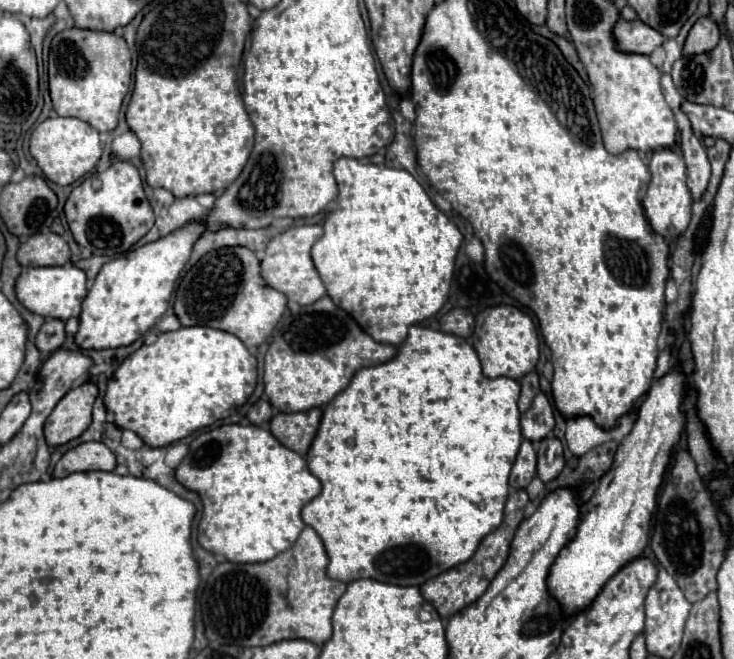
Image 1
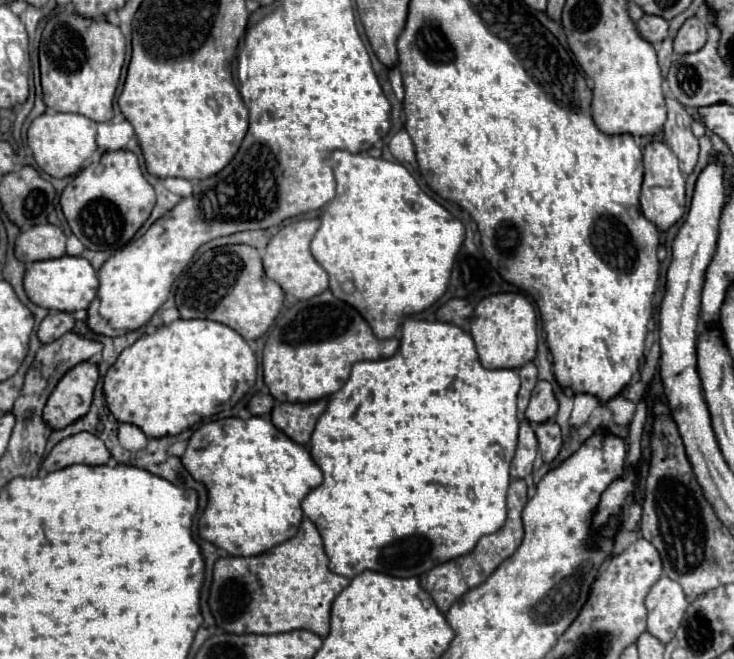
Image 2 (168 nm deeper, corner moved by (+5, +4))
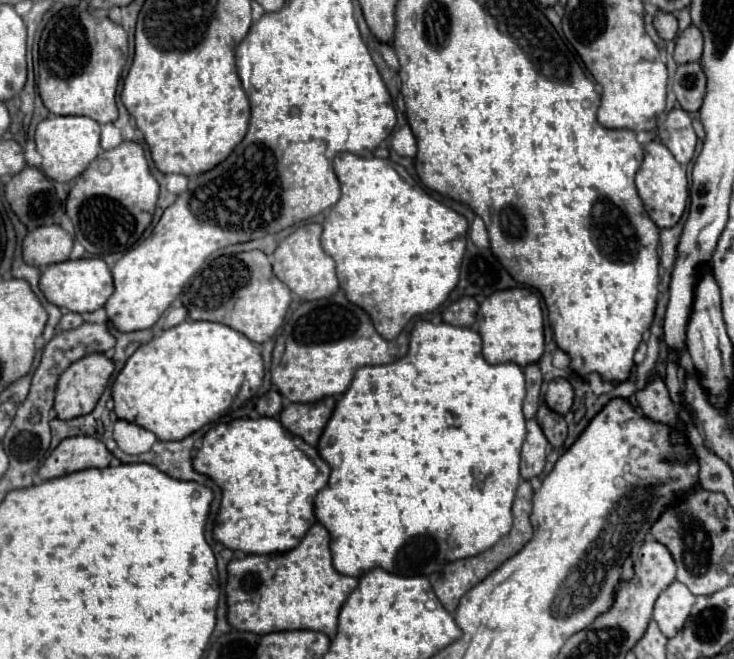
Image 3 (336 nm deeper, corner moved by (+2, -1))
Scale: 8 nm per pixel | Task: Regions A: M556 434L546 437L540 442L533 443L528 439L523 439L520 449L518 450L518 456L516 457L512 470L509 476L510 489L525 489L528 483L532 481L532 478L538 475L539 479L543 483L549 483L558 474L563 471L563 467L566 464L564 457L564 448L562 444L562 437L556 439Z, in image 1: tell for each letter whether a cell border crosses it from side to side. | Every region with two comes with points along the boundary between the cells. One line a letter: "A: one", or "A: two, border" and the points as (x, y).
A: two, border (535, 443), (536, 458), (537, 473)

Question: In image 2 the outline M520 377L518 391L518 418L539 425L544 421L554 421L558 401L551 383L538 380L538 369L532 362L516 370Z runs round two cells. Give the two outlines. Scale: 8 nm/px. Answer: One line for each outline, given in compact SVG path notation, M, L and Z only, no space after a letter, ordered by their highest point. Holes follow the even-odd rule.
M532 362L523 365L516 370L520 377L520 389L518 391L518 418L523 419L531 394L538 381L538 369Z
M538 380L531 394L524 420L532 425L539 425L544 421L554 421L557 415L558 401L554 394L554 387L551 383Z

